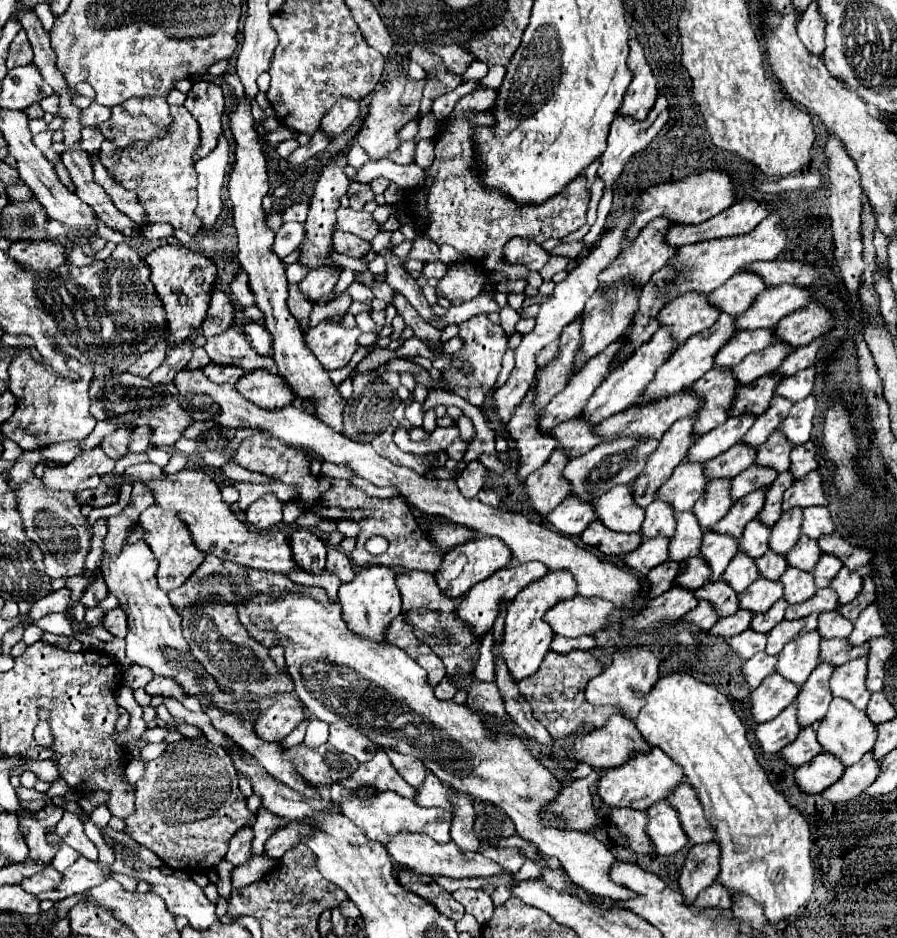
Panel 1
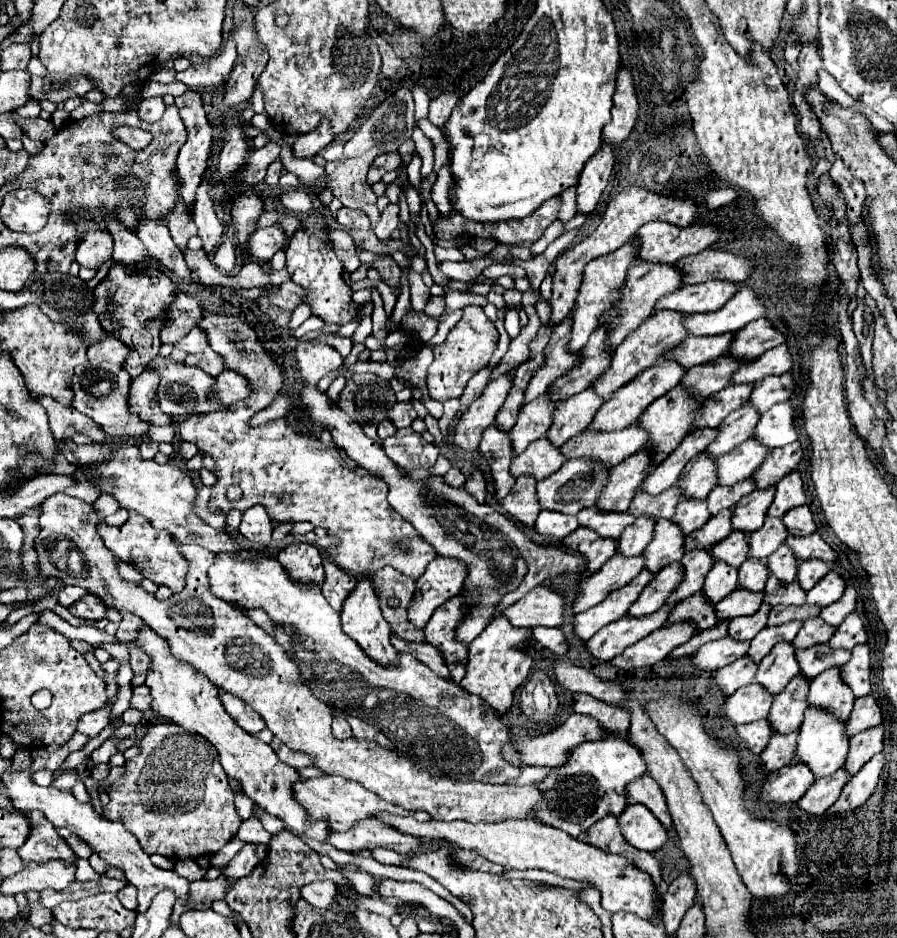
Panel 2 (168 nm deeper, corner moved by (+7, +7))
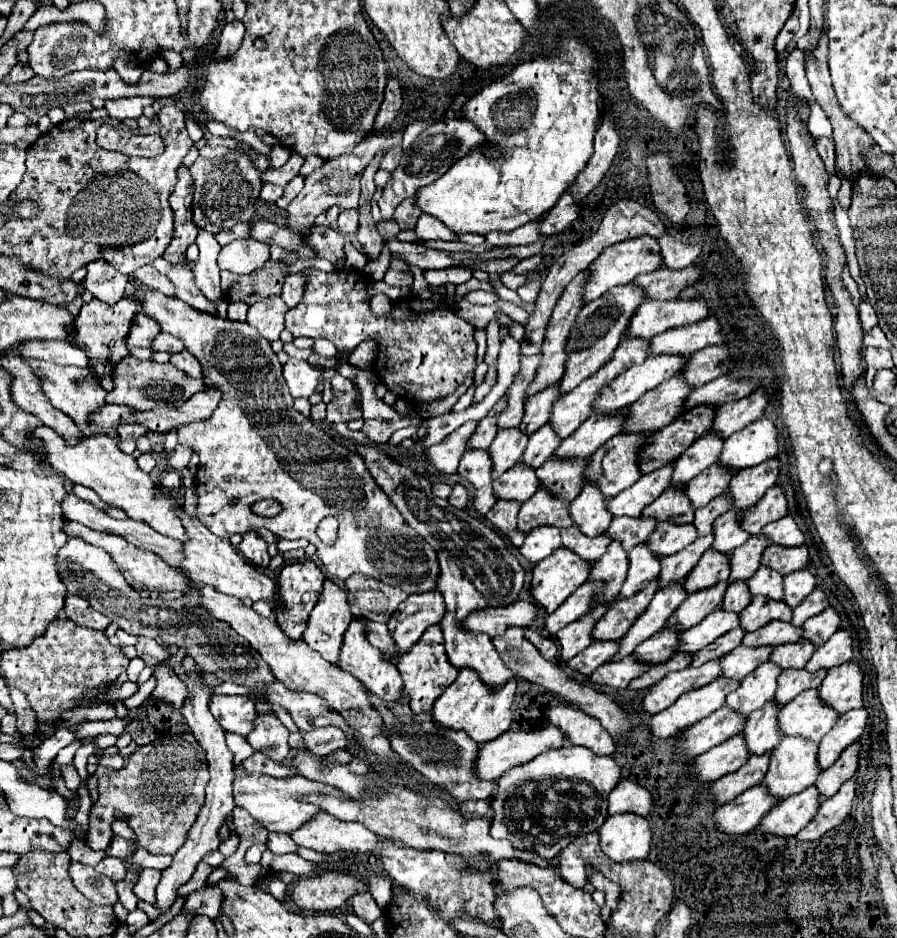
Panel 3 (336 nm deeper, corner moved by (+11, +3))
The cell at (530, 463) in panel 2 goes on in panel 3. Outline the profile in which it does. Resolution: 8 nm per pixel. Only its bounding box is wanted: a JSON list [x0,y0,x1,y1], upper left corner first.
[493,464,537,500]

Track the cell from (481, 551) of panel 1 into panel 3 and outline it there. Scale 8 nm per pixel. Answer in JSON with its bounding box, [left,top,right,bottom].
[389,592,445,662]

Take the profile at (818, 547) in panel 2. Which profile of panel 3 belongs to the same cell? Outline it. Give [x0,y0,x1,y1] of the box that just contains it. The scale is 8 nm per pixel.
[761,546,809,576]

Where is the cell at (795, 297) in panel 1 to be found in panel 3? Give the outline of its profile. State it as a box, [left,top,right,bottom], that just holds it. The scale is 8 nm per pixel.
[649,318,723,358]

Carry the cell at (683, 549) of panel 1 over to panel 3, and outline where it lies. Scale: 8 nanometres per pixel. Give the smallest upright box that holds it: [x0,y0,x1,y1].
[619,544,657,598]

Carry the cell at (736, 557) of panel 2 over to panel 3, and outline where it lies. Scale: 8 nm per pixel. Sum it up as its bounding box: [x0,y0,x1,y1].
[683,550,729,594]

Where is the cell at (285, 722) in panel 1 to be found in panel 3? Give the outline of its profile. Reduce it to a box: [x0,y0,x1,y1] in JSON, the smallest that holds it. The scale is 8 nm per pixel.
[209,694,257,736]

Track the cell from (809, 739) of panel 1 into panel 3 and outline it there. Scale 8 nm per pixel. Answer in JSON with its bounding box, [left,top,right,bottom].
[709,754,769,806]

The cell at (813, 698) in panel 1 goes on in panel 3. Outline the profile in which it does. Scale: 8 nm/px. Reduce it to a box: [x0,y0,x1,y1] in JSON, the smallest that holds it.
[741,702,783,756]

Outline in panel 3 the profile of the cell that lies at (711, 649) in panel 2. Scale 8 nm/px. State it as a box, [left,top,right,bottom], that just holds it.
[643,660,721,714]

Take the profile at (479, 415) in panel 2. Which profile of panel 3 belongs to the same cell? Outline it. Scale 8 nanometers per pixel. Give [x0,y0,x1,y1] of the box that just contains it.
[427,422,477,474]

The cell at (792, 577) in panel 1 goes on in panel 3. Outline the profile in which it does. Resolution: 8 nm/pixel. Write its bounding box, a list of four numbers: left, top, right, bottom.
[739,596,791,632]

